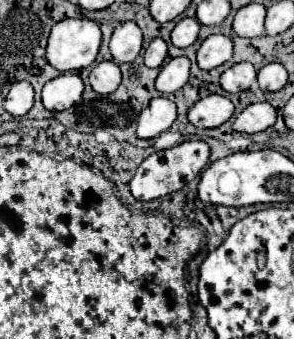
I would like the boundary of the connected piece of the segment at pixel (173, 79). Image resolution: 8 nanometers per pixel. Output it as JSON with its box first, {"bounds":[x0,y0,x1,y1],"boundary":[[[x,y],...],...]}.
{"bounds":[156,57,190,93],"boundary":[[[176,57],[170,59],[162,69],[156,79],[156,91],[160,93],[174,93],[182,89],[188,83],[190,77],[190,61],[188,57]]]}

